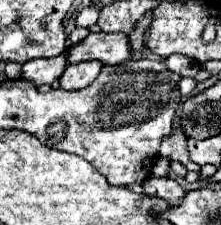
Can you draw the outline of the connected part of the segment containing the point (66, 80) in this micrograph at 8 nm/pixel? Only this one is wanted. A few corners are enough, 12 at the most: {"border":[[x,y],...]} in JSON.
{"border":[[100,61],[64,69],[62,89],[82,89],[100,73]]}

